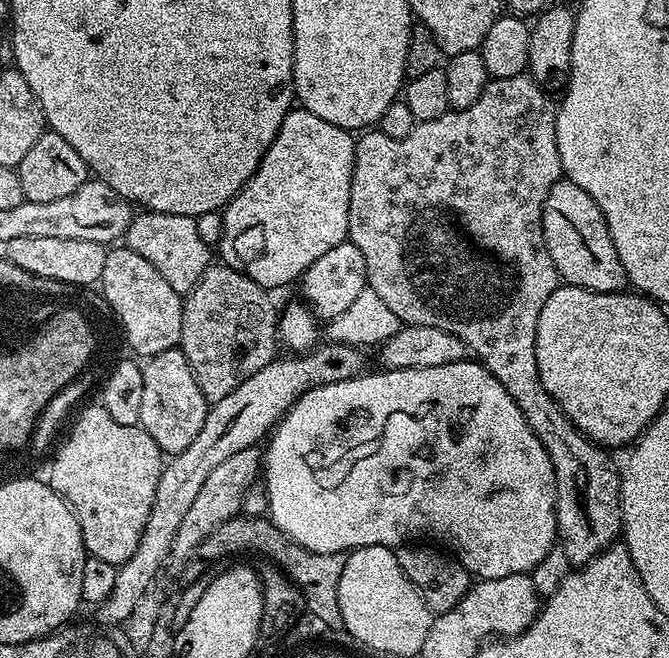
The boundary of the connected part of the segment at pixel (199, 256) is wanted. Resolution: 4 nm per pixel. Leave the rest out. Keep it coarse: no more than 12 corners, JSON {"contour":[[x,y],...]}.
{"contour":[[144,210],[122,240],[176,292],[210,266],[195,216]]}

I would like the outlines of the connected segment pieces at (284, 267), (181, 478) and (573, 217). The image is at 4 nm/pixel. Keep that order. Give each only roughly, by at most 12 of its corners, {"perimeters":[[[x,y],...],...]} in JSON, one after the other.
{"perimeters":[[[293,107],[222,209],[265,290],[348,240],[357,137]],[[334,343],[262,366],[209,407],[165,463],[138,548],[97,605],[125,623],[223,459],[255,447],[302,394],[365,371]],[[546,194],[544,245],[564,284],[618,292],[628,275],[598,202]]]}

